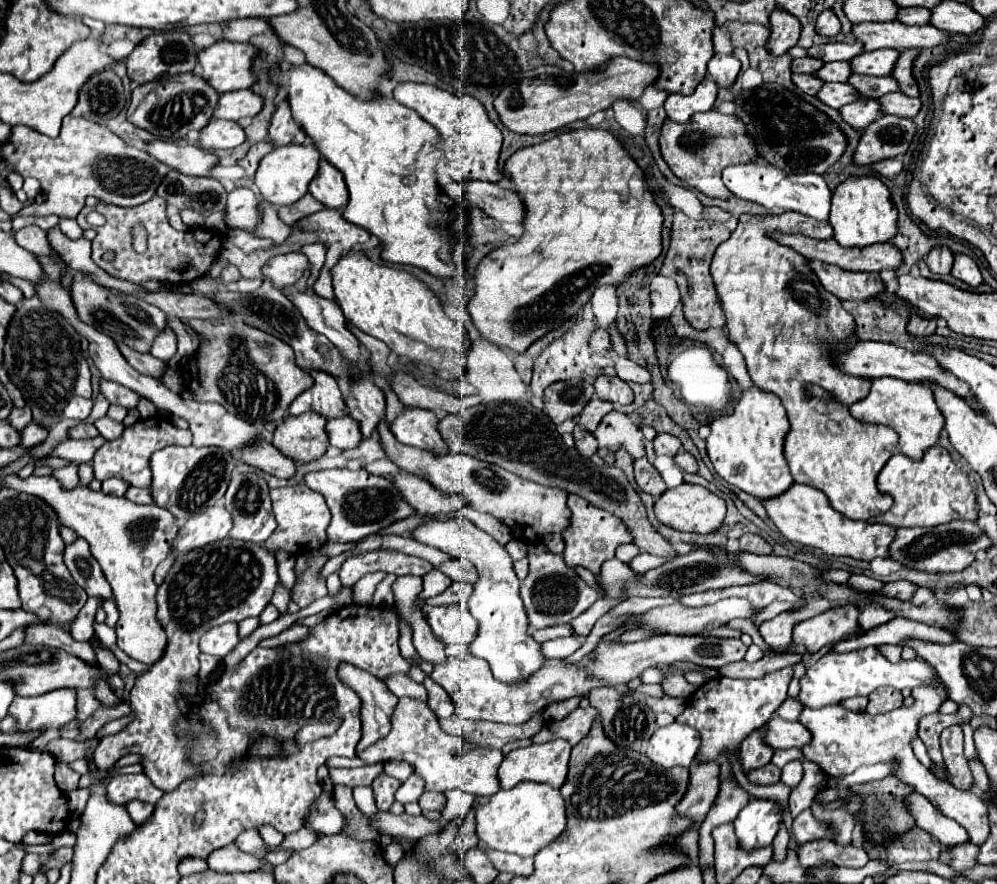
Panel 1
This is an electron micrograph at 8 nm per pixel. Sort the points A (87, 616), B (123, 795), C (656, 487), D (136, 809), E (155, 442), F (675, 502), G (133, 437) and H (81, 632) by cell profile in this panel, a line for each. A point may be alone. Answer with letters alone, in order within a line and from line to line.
A H
B
C
D
E G
F

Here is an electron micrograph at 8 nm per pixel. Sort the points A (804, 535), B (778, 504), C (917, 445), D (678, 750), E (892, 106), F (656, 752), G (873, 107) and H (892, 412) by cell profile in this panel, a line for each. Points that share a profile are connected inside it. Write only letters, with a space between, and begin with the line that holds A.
A B
C H
D F
E
G

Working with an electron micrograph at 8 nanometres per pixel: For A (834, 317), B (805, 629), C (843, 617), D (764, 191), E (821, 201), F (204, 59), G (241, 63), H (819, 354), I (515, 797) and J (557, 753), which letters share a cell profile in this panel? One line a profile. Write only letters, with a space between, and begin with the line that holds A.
A H
B C
D E
F G
I
J

